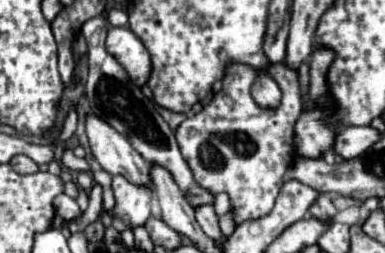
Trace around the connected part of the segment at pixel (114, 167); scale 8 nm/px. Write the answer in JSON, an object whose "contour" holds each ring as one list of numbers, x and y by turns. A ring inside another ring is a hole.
{"contour":[[92,112,86,114,86,136,96,162,108,174,122,174,130,178,130,182,150,182,148,162,120,132]]}

